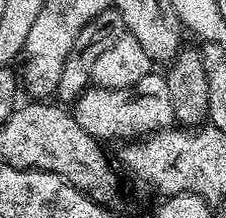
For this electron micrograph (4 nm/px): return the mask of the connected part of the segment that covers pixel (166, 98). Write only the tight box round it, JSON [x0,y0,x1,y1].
[71,72,175,140]

